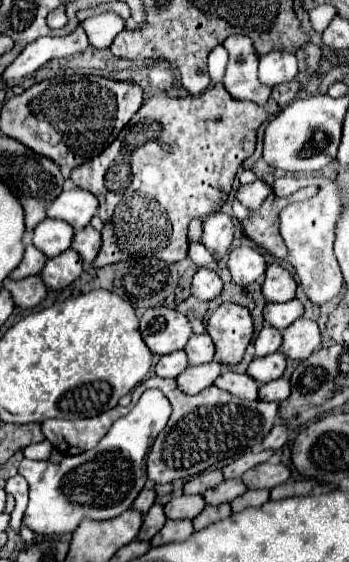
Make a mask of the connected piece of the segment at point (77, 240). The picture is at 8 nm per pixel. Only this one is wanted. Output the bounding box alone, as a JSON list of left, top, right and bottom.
[72,226,102,262]

